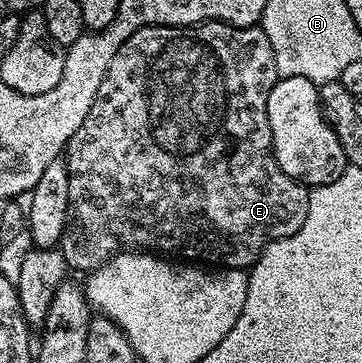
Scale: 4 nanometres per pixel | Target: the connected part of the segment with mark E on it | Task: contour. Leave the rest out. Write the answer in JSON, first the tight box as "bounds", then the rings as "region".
{"bounds":[58,21,309,271],"region":[[[211,21],[198,22],[194,26],[145,25],[138,32],[134,32],[134,36],[130,36],[130,40],[126,40],[122,48],[118,48],[114,60],[110,60],[110,68],[106,68],[106,76],[98,88],[98,96],[94,96],[94,104],[90,104],[90,112],[86,112],[86,120],[82,120],[82,128],[78,128],[74,136],[70,136],[62,158],[64,165],[68,167],[70,204],[68,223],[58,248],[69,271],[97,270],[121,247],[147,248],[164,256],[179,256],[184,260],[199,260],[201,263],[213,262],[216,265],[213,267],[216,268],[244,270],[256,263],[268,243],[294,236],[294,232],[298,232],[298,228],[302,228],[306,220],[309,187],[286,176],[272,150],[268,97],[276,81],[278,75],[274,48],[270,48],[270,40],[266,40],[266,32],[260,29],[259,25],[230,26],[226,22]]]}

